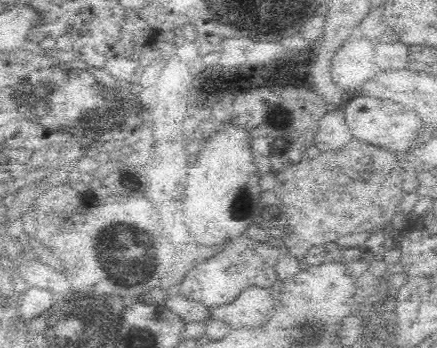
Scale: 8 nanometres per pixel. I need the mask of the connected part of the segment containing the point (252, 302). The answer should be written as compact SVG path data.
M248 286L239 293L240 297L235 297L234 301L210 307L207 318L212 323L226 321L226 328L238 326L255 326L256 323L263 322L264 317L272 311L272 297L268 295L270 291L266 287Z

